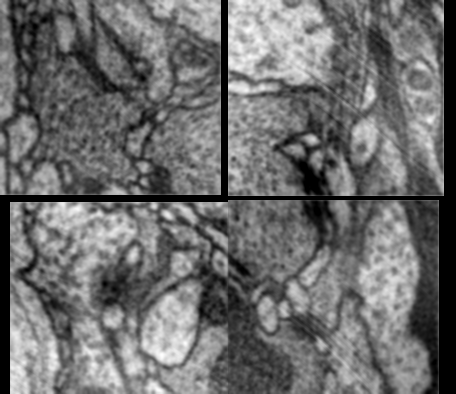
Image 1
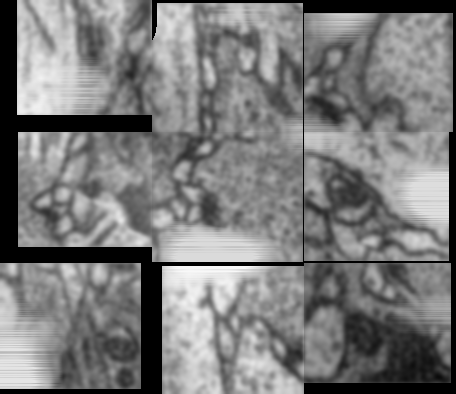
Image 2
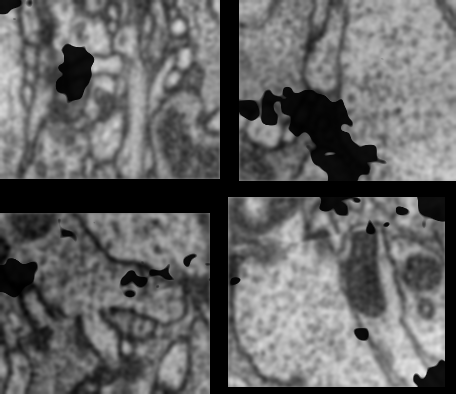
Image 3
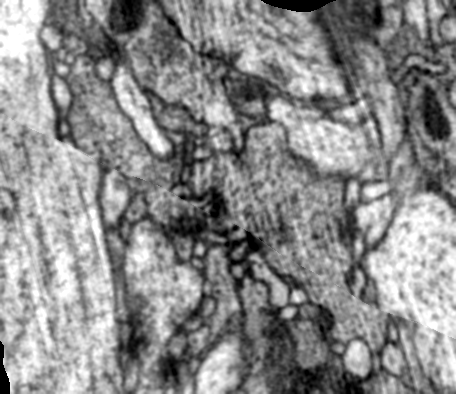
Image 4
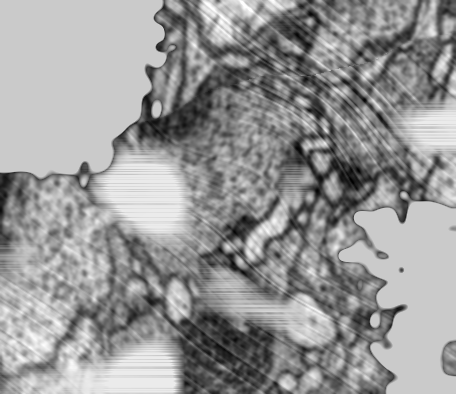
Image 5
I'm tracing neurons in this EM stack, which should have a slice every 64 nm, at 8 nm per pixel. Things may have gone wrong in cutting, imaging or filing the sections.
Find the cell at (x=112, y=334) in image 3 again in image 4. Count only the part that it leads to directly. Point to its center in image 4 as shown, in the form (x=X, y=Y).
(x=134, y=102)

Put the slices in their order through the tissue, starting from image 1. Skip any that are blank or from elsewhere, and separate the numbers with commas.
1, 2, 5, 4, 3

